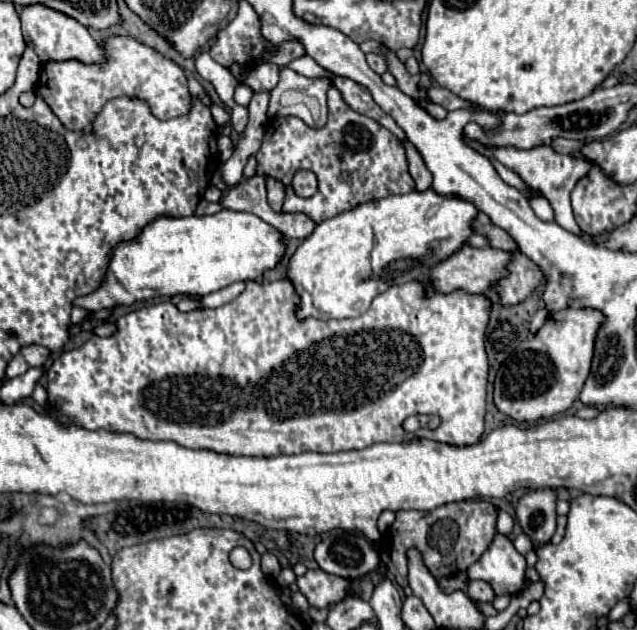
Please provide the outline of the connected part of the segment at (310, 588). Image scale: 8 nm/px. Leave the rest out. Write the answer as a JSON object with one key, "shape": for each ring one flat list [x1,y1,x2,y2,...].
{"shape":[[309,569,303,577,297,577,297,585,307,597,309,605,315,609,325,609,333,603,339,603,341,599,351,595,353,589,353,583,349,579,329,575,321,569]]}

